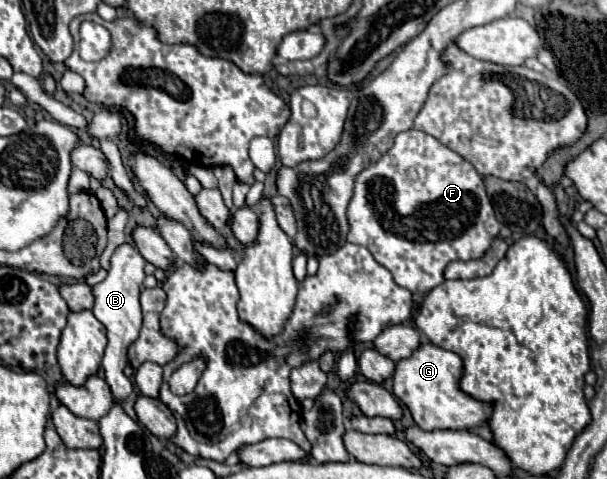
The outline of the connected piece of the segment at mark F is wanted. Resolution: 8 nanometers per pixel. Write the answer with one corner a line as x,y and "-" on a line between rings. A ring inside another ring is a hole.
407,130
395,138
391,150
387,150
375,164
367,166
355,176
353,198
347,208
349,236
353,244
365,246
373,258
385,266
393,280
419,294
427,294
439,286
443,270
455,260
475,260
491,248
491,242
499,236
499,222
493,206
487,198
483,178
477,170
449,148
439,148
439,142
421,130

